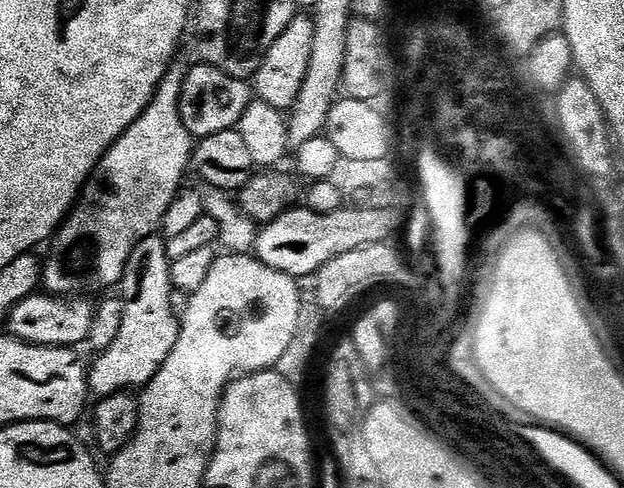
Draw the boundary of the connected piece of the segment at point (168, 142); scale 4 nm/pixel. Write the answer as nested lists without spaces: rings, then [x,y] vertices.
[[[174,61],[139,120],[135,120],[135,124],[131,124],[131,128],[127,128],[127,132],[123,132],[123,136],[119,136],[119,140],[105,153],[103,170],[105,166],[105,178],[109,181],[109,187],[101,194],[101,206],[78,205],[53,235],[53,251],[50,252],[49,259],[44,259],[43,262],[43,286],[48,293],[54,296],[85,296],[88,295],[88,290],[116,287],[121,281],[131,252],[135,252],[144,238],[158,233],[171,200],[182,189],[184,182],[181,181],[185,178],[185,169],[190,169],[195,145],[187,128],[183,128],[181,115],[181,89],[186,73],[186,63]]]

